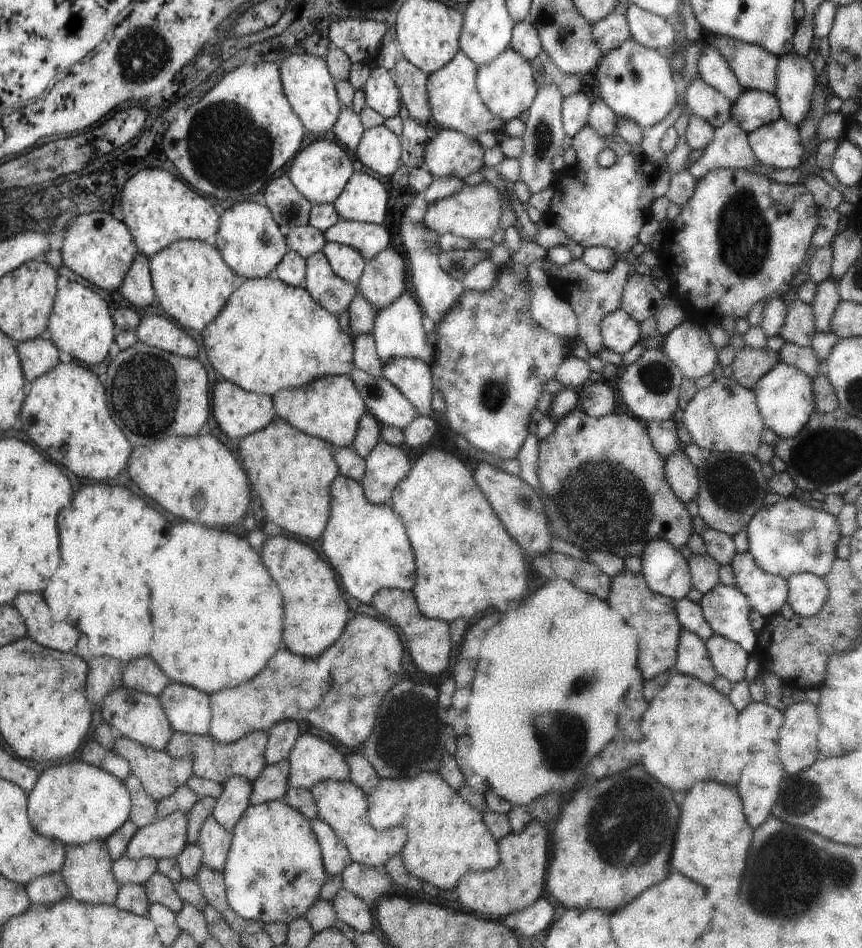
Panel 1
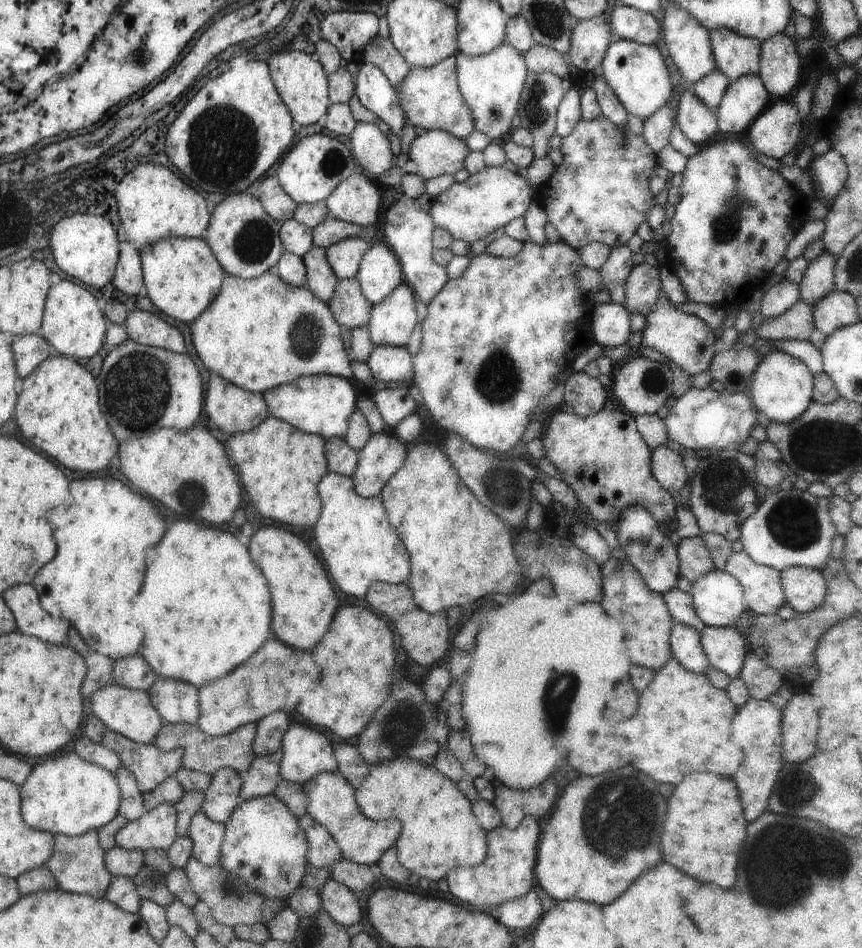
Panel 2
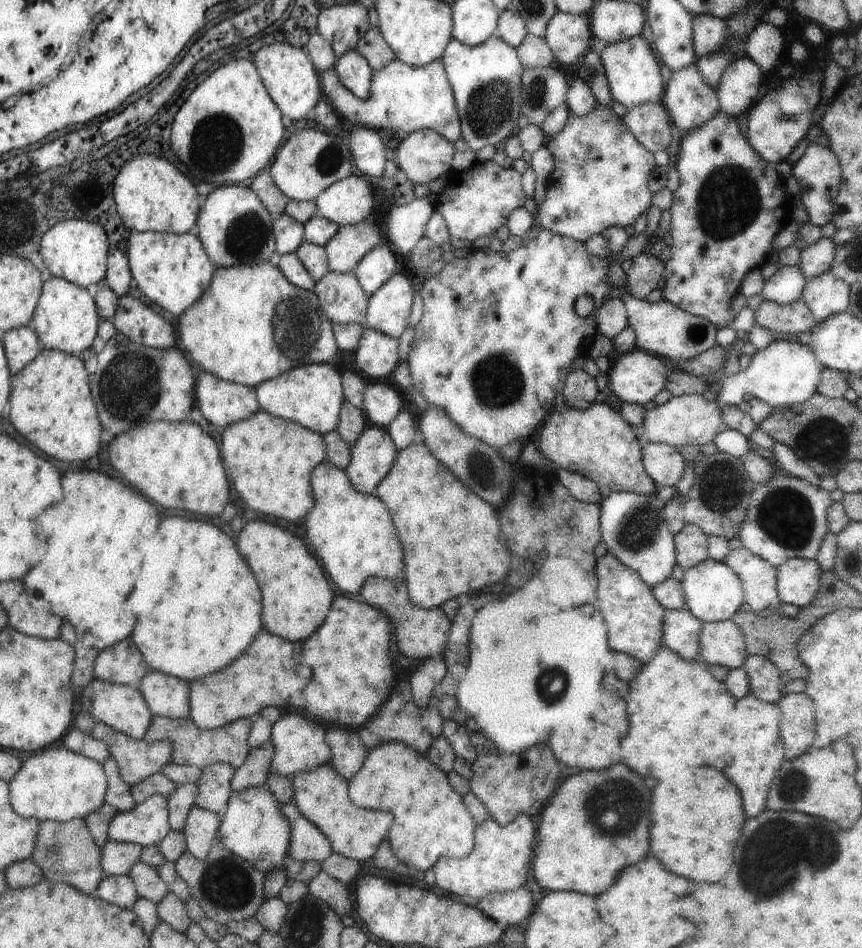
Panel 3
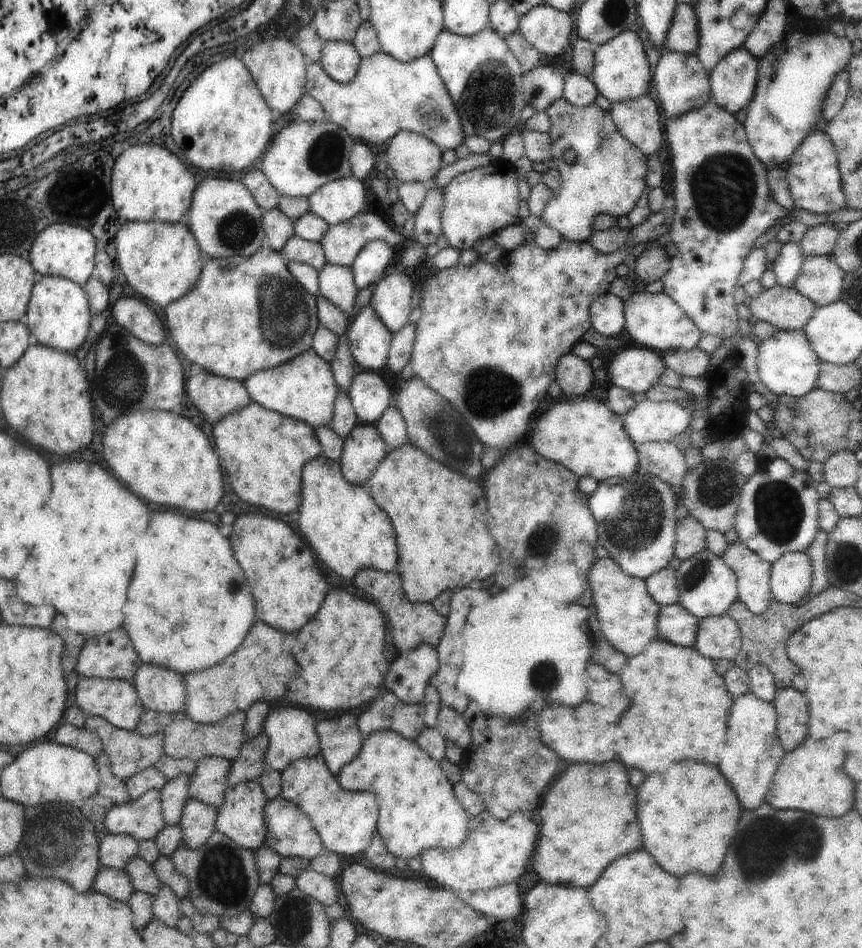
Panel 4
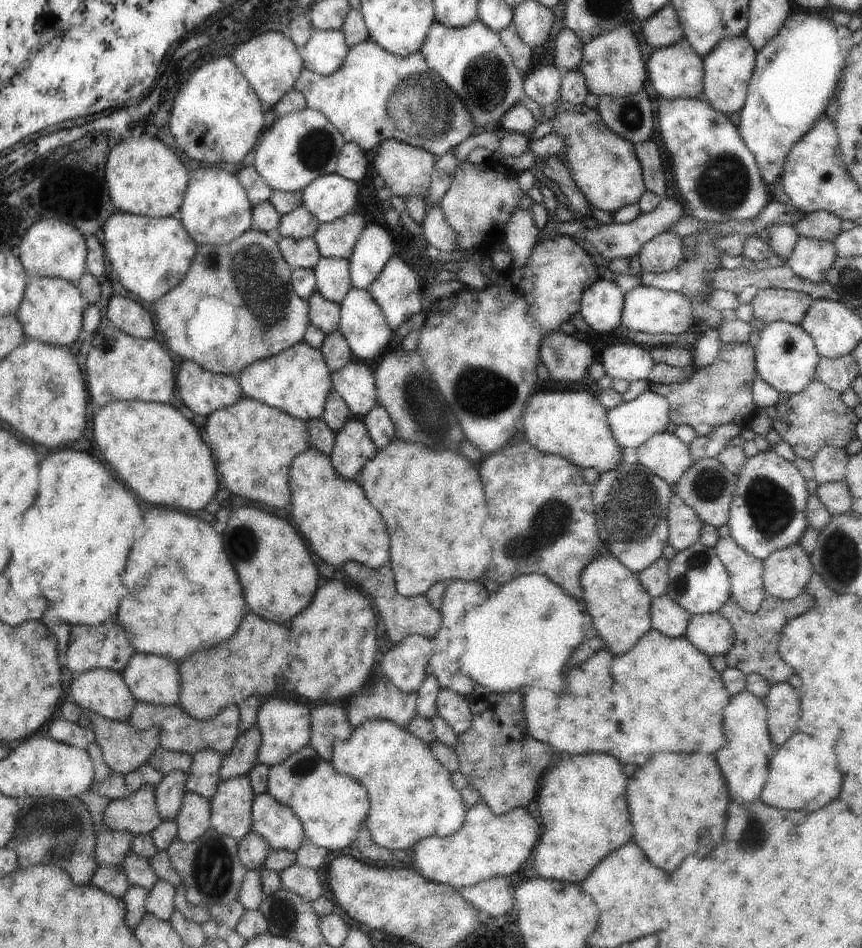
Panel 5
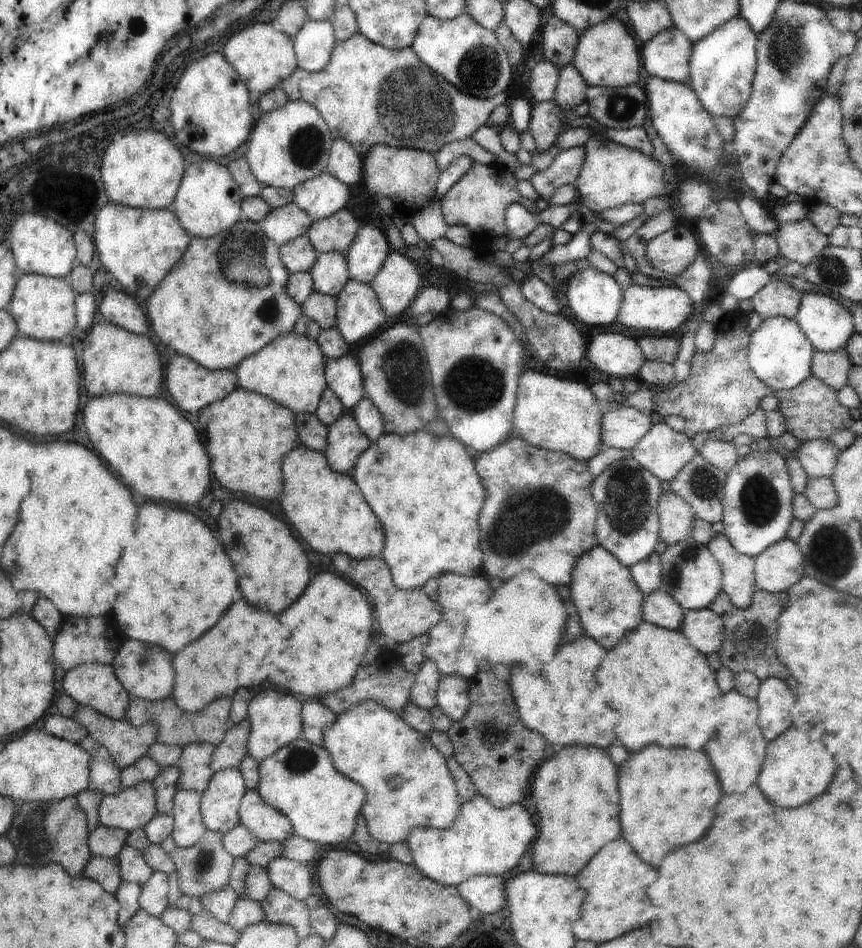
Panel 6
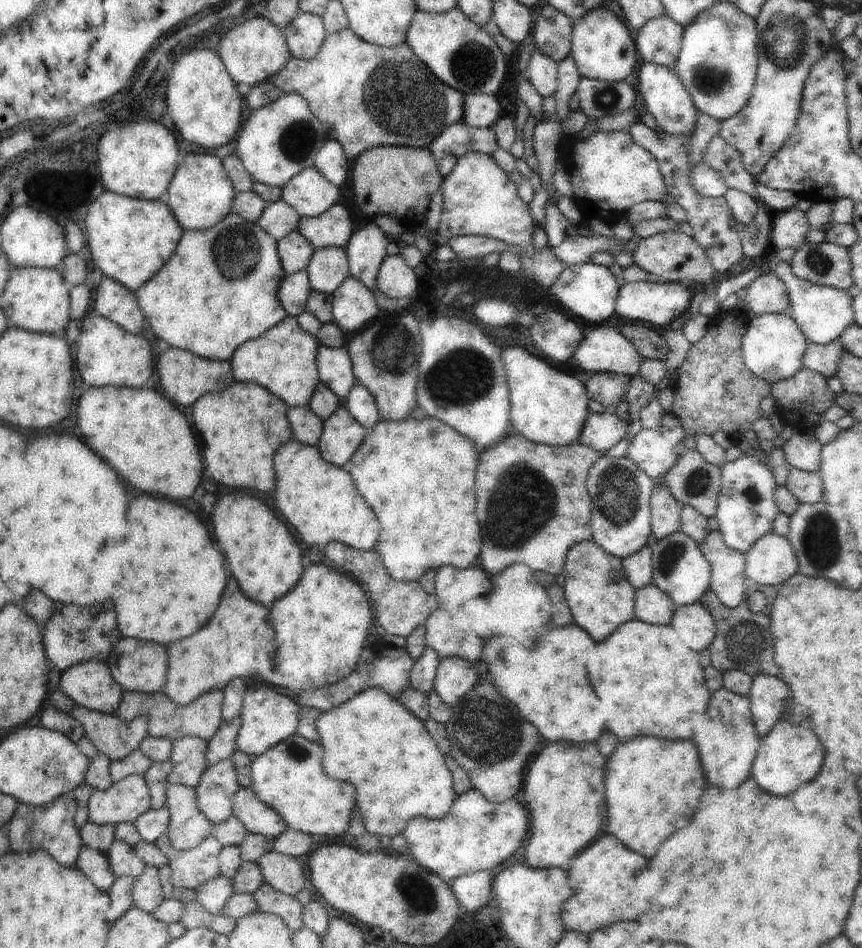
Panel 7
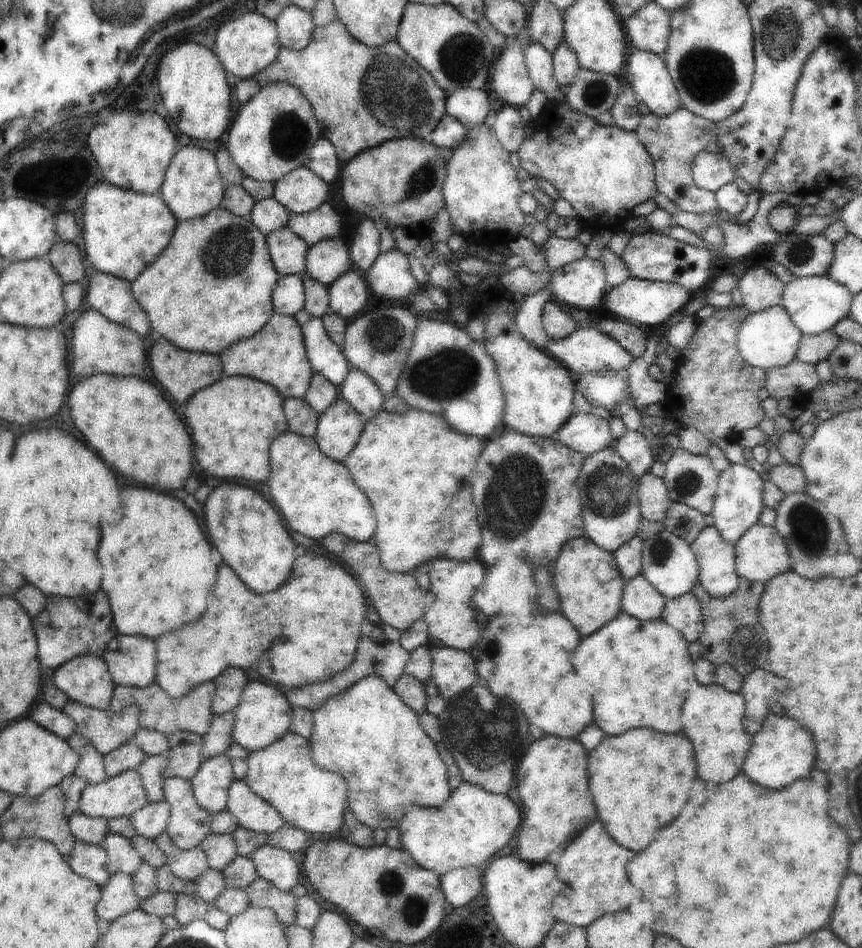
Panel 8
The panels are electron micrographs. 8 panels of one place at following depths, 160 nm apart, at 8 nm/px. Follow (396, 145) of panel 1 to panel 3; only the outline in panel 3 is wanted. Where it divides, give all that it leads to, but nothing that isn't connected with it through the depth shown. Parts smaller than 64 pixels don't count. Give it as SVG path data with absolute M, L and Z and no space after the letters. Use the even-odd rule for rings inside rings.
M362 126L349 129L354 166L366 176L383 176L384 166L390 155L387 140L374 129Z

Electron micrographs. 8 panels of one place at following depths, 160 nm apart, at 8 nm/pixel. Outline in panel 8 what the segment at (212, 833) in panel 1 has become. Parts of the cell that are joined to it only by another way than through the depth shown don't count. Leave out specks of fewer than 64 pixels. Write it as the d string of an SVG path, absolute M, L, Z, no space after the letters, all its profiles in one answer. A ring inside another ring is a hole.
M166 777L163 791L171 806L166 834L178 848L187 851L198 847L213 832L212 814L202 808L194 796L192 782L182 777Z

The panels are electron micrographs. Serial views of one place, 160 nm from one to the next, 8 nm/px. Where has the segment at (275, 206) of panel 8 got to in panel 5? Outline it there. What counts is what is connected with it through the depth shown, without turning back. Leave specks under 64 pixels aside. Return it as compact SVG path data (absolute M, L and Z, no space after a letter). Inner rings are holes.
M302 207L281 215L277 224L277 233L280 237L303 239L312 237L320 227L321 222L309 211Z

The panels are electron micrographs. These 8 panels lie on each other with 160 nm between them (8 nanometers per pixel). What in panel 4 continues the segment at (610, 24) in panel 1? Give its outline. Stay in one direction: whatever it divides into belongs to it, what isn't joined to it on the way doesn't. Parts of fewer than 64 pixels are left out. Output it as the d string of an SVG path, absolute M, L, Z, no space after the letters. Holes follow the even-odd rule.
M537 4L521 16L518 31L546 60L564 52L564 48L568 46L572 16L552 8L549 4Z

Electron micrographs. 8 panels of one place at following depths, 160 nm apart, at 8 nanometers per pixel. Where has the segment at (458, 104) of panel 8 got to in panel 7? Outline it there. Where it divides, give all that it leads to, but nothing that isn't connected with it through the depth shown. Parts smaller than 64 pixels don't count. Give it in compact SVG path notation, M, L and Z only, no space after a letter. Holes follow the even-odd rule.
M468 93L465 95L463 122L471 127L492 127L500 116L500 102L495 95Z

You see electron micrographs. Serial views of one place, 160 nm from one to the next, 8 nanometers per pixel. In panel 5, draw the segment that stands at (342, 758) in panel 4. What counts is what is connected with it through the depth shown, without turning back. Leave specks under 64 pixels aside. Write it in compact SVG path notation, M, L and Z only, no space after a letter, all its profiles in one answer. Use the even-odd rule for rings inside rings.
M343 703L320 704L311 709L312 735L310 746L314 747L318 754L329 761L332 758L333 740L348 740L352 734L353 726L348 722L346 709Z

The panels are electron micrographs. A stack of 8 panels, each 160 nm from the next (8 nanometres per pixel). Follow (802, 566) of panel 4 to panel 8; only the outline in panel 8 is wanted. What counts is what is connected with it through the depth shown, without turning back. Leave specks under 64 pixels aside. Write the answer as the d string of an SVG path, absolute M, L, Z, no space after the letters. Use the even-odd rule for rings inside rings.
M754 524L735 542L736 569L741 578L750 582L766 584L770 578L784 574L791 569L791 559L785 541L780 537L775 527Z

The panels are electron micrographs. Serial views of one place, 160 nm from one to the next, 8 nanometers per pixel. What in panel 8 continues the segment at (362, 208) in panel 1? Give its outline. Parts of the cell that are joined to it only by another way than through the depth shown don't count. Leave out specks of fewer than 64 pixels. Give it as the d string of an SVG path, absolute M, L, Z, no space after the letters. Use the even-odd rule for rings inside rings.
M306 165L295 168L274 184L273 197L291 213L317 209L328 198L328 183Z

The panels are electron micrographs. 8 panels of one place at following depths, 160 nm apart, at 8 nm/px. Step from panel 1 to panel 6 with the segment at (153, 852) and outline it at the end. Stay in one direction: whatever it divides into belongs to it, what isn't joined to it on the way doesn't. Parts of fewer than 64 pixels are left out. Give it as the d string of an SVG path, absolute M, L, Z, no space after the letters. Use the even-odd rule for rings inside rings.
M142 781L136 786L122 789L113 795L104 795L98 807L99 824L113 829L124 829L128 833L143 826L156 816L156 789L151 781Z

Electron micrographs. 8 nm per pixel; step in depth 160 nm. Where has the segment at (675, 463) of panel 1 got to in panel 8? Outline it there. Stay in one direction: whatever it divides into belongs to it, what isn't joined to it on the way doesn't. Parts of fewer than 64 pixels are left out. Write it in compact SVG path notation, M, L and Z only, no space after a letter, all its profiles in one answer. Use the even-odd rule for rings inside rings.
M627 431L622 438L615 441L612 449L638 478L647 474L655 463L648 440L643 433L637 431Z

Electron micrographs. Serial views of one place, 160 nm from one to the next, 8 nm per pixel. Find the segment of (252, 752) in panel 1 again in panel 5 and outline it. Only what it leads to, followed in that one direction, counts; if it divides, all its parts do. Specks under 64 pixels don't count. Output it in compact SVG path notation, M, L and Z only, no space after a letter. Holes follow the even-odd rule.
M137 701L132 714L127 720L135 729L146 730L157 726L160 728L161 747L169 751L192 755L202 749L212 749L226 754L232 750L234 743L240 735L241 713L236 706L225 706L216 716L210 720L198 720L179 705L155 705Z

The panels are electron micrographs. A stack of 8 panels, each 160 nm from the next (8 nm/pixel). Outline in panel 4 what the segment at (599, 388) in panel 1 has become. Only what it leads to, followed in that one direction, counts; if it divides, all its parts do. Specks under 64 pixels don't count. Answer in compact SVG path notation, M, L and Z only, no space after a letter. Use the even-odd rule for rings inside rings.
M573 352L560 356L557 360L558 393L564 393L566 398L575 399L589 392L594 382L594 372L588 359Z

